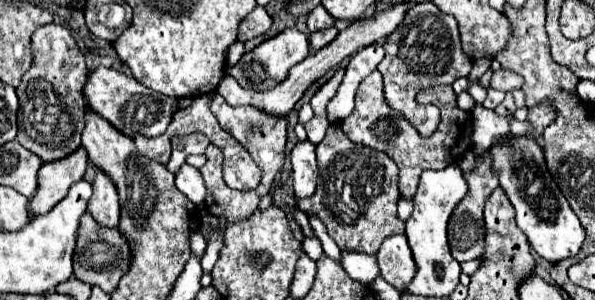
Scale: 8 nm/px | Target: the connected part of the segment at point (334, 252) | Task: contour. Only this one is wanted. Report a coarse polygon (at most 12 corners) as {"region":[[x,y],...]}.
{"region":[[329,237],[323,243],[325,255],[341,263],[341,249]]}

